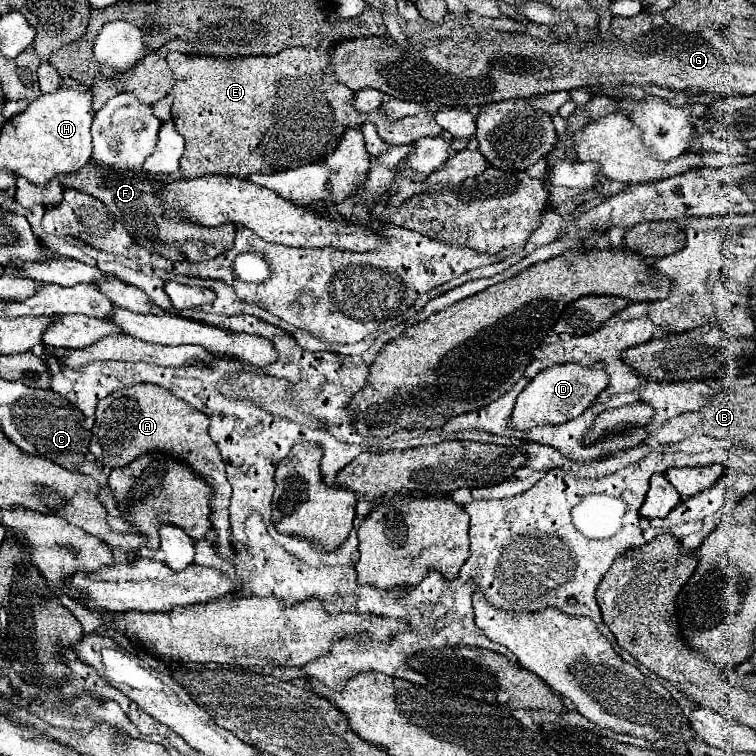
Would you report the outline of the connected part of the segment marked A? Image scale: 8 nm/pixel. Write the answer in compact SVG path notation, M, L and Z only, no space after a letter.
M141 383L131 389L115 391L97 403L97 417L91 429L89 453L95 457L95 461L101 463L101 467L109 467L109 469L127 467L127 463L137 459L141 453L149 453L149 451L173 453L177 461L191 467L195 475L205 479L205 483L209 483L209 487L213 489L209 501L211 529L215 533L219 555L223 559L231 559L233 537L229 531L229 509L227 509L231 499L231 485L225 477L225 463L221 459L221 453L211 441L207 429L209 429L209 419L205 419L201 411L197 411L189 403L183 403L163 387Z

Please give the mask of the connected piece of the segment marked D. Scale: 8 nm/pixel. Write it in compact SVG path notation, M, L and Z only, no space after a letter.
M599 363L595 367L581 365L553 365L537 373L531 383L519 393L517 403L511 413L511 427L519 431L529 431L539 425L561 425L575 417L579 417L607 387L609 377L605 375L605 367Z

